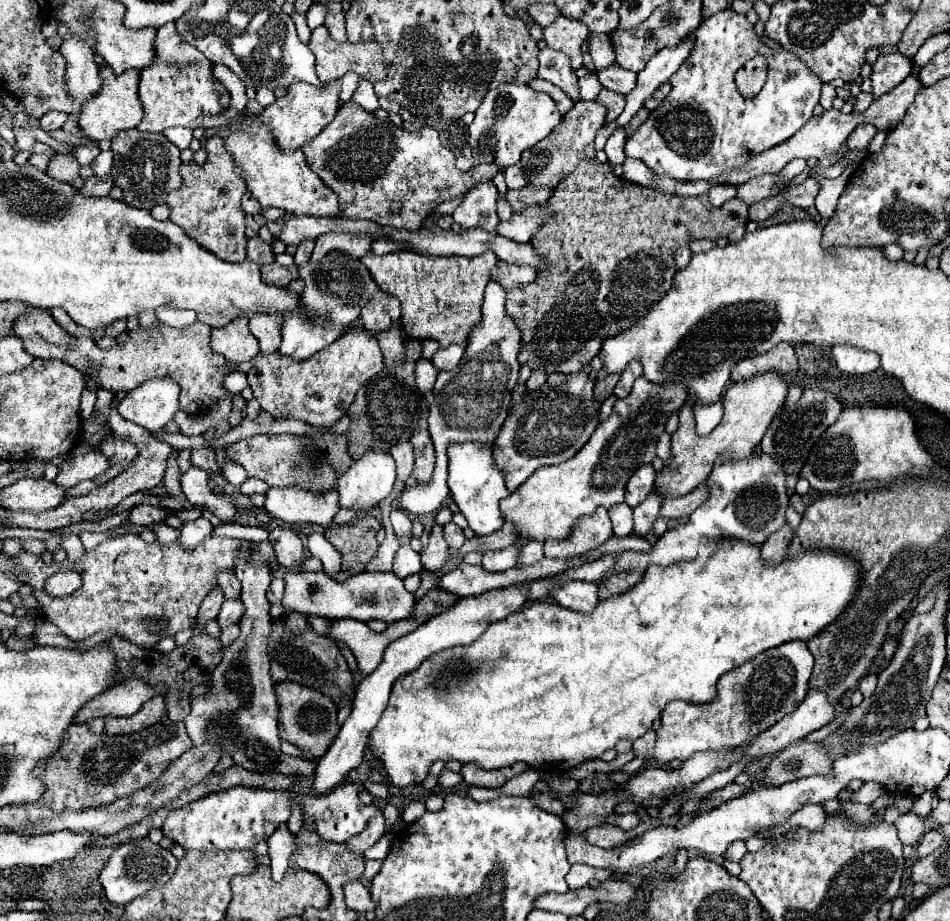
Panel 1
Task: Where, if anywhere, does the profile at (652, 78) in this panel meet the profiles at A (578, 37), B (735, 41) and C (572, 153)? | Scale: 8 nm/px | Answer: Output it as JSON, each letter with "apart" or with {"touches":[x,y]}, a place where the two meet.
{"A":"apart","B":{"touches":[687,58]},"C":{"touches":[595,136]}}

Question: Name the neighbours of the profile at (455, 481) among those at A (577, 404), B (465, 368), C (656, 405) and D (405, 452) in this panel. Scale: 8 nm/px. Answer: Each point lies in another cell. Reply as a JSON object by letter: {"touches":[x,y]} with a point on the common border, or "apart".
{"A":{"touches":[499,471]},"B":{"touches":[447,457]},"C":{"touches":[500,507]},"D":"apart"}

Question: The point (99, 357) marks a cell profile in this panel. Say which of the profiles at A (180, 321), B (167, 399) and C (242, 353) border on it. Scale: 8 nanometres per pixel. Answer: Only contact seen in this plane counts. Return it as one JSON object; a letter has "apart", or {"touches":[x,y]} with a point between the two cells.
{"A":{"touches":[174,327]},"B":{"touches":[162,377]},"C":{"touches":[212,349]}}

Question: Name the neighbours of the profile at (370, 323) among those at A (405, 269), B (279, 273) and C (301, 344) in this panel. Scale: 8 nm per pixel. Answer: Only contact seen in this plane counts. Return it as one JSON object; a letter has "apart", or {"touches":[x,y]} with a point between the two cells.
{"A":{"touches":[398,300]},"B":"apart","C":{"touches":[367,304]}}

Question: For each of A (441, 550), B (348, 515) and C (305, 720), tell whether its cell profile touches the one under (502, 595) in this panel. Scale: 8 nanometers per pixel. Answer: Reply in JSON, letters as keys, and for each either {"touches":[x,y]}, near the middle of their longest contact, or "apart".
{"A":"apart","B":"apart","C":{"touches":[330,745]}}

